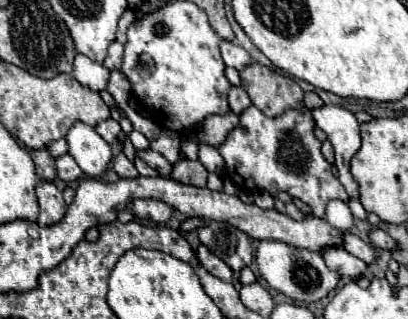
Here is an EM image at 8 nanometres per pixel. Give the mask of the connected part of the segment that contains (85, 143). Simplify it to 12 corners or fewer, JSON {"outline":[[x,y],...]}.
{"outline":[[77,121],[65,141],[87,177],[99,177],[113,157],[91,125]]}

